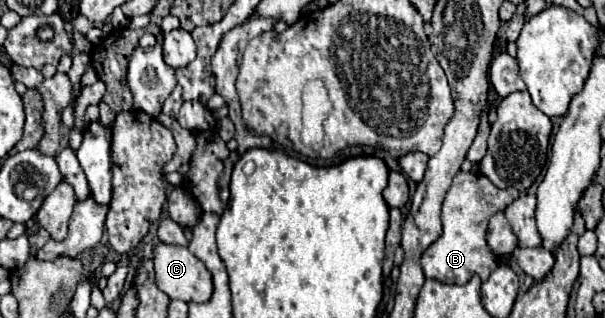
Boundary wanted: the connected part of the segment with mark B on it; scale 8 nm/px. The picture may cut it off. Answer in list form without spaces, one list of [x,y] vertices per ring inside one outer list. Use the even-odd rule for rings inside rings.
[[[458,172],[444,198],[444,208],[442,208],[444,232],[422,254],[422,270],[426,278],[436,278],[446,284],[464,286],[474,274],[478,274],[484,282],[490,276],[490,272],[498,266],[496,256],[490,252],[486,244],[488,220],[492,214],[496,214],[498,210],[504,210],[516,198],[518,198],[516,188],[500,190],[484,174]]]

